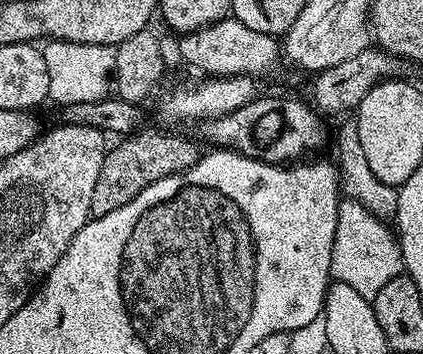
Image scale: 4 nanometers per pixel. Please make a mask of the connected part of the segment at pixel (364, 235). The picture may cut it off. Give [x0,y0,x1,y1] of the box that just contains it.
[331,197,404,284]

